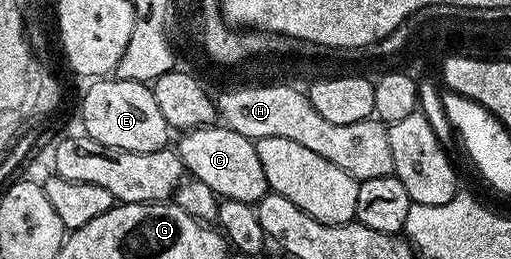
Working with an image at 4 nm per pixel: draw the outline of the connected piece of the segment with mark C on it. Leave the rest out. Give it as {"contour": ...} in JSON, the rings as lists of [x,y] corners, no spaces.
{"contour":[[[220,123],[182,132],[180,137],[181,142],[175,145],[175,151],[181,156],[188,176],[207,183],[207,187],[211,187],[218,198],[235,199],[253,205],[270,192],[267,175],[263,175],[263,163],[259,163],[257,146],[250,138]]]}

